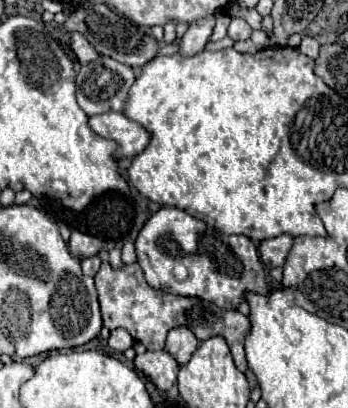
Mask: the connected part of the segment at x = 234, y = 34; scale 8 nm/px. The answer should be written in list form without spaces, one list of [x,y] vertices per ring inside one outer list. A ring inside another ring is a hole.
[[[231,19],[229,29],[227,29],[227,35],[233,41],[243,41],[243,39],[249,39],[251,37],[251,27],[245,23],[245,19]]]

